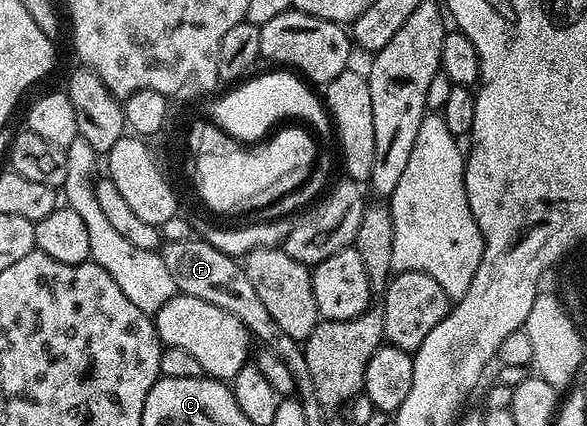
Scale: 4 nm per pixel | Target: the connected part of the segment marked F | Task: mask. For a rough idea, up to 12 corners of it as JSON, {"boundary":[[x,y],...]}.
{"boundary":[[204,238],[159,250],[178,291],[227,310],[309,384],[288,337],[244,267]]}

